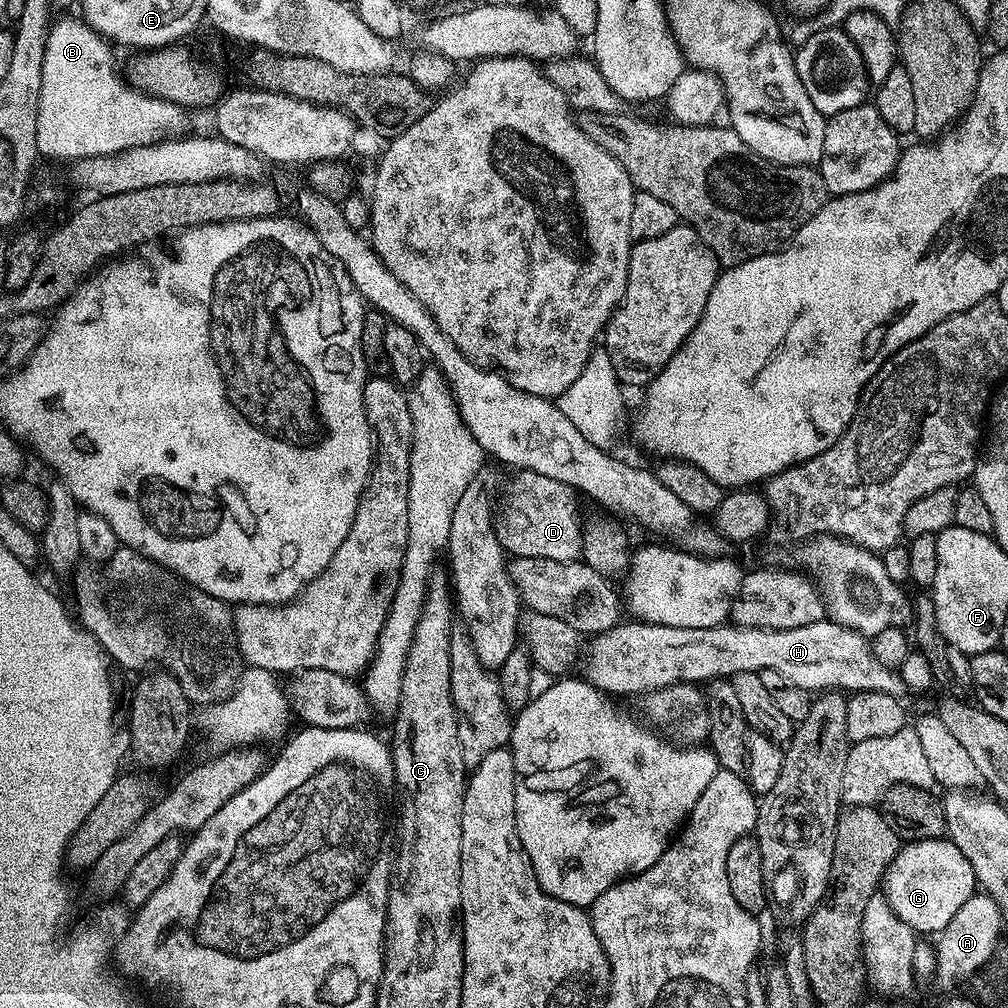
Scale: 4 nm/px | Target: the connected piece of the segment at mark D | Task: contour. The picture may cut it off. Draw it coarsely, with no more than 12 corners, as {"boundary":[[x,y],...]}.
{"boundary":[[513,476],[494,516],[512,558],[579,561],[574,489]]}

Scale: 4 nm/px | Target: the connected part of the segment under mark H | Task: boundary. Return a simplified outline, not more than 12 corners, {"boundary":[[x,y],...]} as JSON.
{"boundary":[[831,618],[790,630],[621,622],[587,682],[640,698],[773,671],[809,694],[900,698],[899,671]]}

